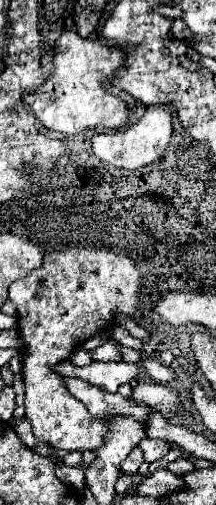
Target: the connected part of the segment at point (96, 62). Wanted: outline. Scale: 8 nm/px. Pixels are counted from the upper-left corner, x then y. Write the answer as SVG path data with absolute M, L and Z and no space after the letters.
M63 31L55 43L55 57L53 57L55 71L33 93L31 109L35 117L43 123L45 129L67 135L91 127L107 127L107 129L121 127L129 115L127 105L119 97L107 93L103 83L107 83L115 75L115 71L121 69L123 59L125 53L115 47L101 45L93 39L83 39L77 35L77 31Z

